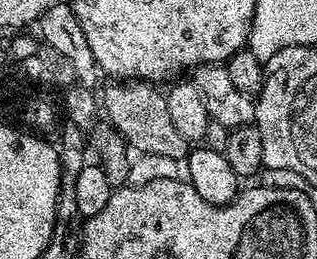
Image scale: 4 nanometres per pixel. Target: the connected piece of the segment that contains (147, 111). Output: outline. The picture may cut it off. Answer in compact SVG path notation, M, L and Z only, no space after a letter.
M142 80L111 82L101 92L101 108L111 119L111 124L118 138L128 149L139 154L161 154L165 158L186 161L189 155L189 141L177 134L177 126L173 126L173 118L169 118L169 106L166 95L158 92L156 85Z

